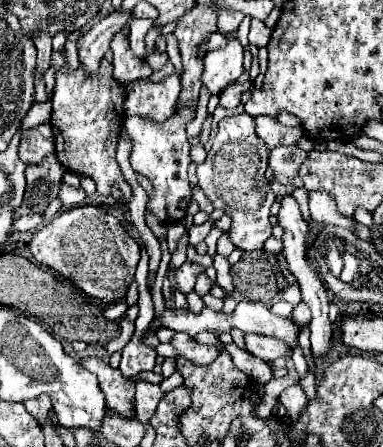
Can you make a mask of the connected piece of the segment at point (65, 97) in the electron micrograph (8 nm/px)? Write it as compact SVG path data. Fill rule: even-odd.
M102 58L100 62L100 70L92 76L86 76L84 70L80 68L74 74L68 74L66 68L60 64L60 74L56 76L56 88L54 88L54 96L52 96L52 130L54 130L54 140L56 140L56 156L60 160L60 164L76 174L84 174L90 176L96 186L98 192L104 196L112 196L112 190L118 188L120 190L120 200L116 200L122 206L128 206L128 202L132 200L132 186L126 182L120 164L116 162L116 144L118 144L118 136L122 130L122 122L124 122L124 110L122 110L122 102L124 102L124 88L122 84L118 84L112 78L112 64Z

